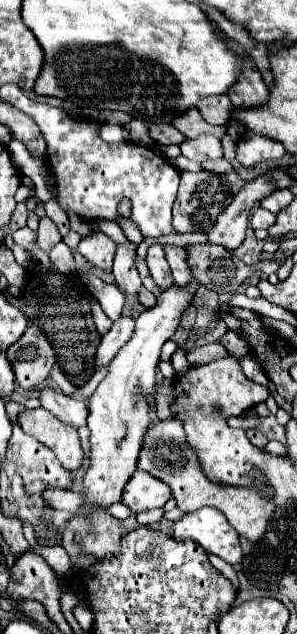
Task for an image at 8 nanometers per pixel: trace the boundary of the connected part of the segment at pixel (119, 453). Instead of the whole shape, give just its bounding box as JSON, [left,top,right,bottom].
[83,258,201,506]

